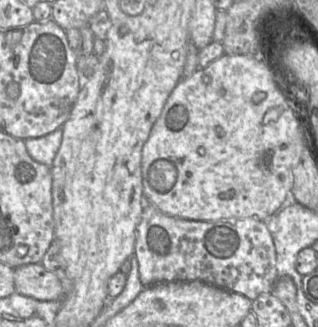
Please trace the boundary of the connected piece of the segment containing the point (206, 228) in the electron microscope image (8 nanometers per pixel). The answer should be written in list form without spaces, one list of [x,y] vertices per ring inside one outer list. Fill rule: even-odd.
[[[144,198],[141,221],[137,226],[135,253],[140,281],[144,286],[161,282],[199,280],[239,293],[251,301],[263,293],[272,292],[278,279],[276,251],[265,220],[233,217],[217,221],[194,221],[162,213]]]

